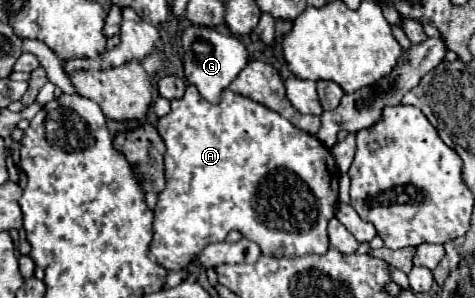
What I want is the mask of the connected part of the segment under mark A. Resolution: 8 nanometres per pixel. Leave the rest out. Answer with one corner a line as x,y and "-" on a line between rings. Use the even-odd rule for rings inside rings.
186,86
186,92
180,100
172,102
172,112
164,118
160,118
158,122
158,134
164,140
166,152
164,152
164,172
166,172
166,188
158,194
158,202
154,208
154,240
150,244
150,258
154,258
160,266
164,266
166,270
182,270
186,268
192,260
198,258
198,254
212,242
222,242
226,238
226,234
230,230
238,230
244,238
256,242
262,250
262,254
266,256
304,256
304,254
326,254
328,250
328,222
336,216
336,208
338,208
338,178
340,178
340,170
330,154
330,150
326,146
322,146
318,142
316,136
298,130
296,126
292,126
286,118
282,118
280,114
274,114
272,110
268,110
266,106
244,98
240,94
234,94
232,90
224,90
222,94
222,102
220,104
210,104
206,102
198,90
194,90
194,86

